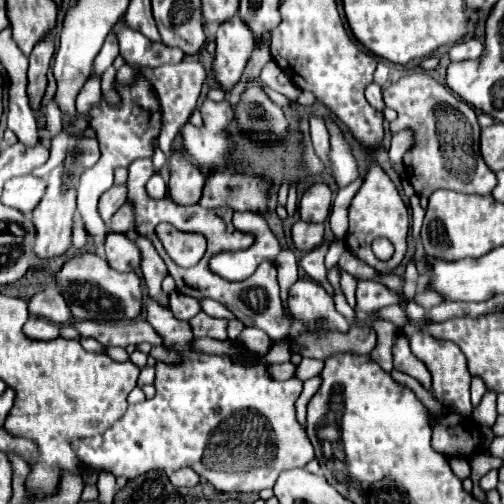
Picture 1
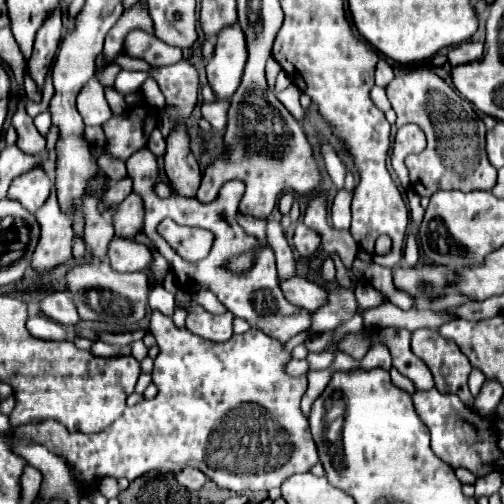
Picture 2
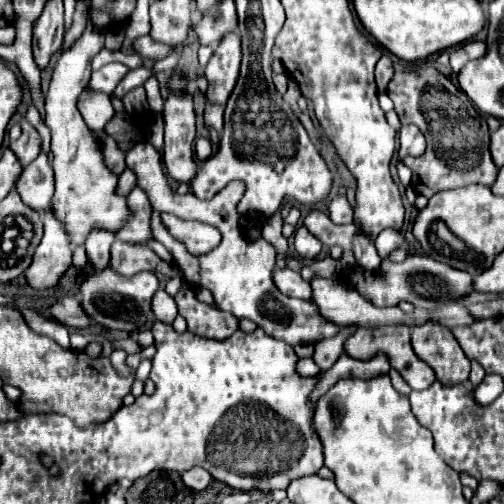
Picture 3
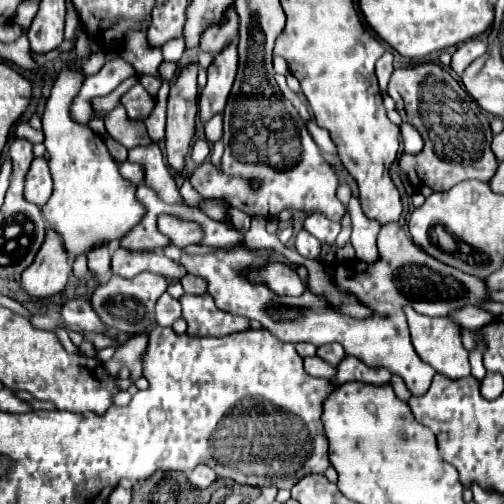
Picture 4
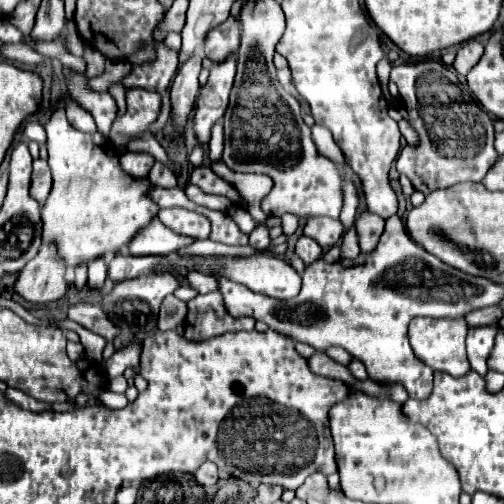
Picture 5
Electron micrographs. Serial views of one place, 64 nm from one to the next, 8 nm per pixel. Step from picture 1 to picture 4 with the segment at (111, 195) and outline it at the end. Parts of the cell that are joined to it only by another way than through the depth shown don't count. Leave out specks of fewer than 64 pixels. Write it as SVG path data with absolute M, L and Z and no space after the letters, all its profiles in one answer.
M124 162L124 164L120 166L120 174L124 176L124 180L128 180L130 184L136 184L136 186L144 180L144 172L142 172L142 168L140 168L138 164Z

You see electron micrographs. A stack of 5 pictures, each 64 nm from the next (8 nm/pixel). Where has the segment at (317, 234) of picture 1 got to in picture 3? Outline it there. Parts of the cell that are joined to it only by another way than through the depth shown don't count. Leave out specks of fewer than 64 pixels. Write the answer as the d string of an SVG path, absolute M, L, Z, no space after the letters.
M300 226L296 230L296 234L294 234L294 246L296 246L296 252L302 258L308 258L308 260L316 258L320 254L320 250L322 250L320 240L316 240L316 236L312 236L308 232L308 228L304 228L304 226Z

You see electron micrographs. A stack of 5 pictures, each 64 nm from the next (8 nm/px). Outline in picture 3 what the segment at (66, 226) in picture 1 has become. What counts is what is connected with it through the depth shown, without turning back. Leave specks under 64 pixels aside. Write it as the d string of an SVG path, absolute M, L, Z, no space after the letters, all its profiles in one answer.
M48 208L44 212L44 238L36 248L30 268L26 270L26 278L32 288L50 288L58 282L58 278L68 270L70 264L72 264L72 246L68 244L68 234L64 232L64 224L60 224L60 220L52 216L52 208Z

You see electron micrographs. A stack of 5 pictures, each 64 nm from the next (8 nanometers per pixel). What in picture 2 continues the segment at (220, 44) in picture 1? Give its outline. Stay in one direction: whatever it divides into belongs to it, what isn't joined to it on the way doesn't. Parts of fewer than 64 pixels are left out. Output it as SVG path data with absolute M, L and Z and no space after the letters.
M240 26L224 28L224 32L218 32L214 58L206 64L208 82L218 98L230 98L236 92L240 86L240 76L244 74L246 60L248 50Z

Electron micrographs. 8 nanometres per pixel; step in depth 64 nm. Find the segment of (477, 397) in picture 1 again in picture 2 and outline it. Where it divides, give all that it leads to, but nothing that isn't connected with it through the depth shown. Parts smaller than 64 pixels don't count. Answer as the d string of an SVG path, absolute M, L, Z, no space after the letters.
M472 370L472 372L470 372L470 380L468 380L468 384L470 384L470 392L472 392L474 396L482 390L484 382L486 382L486 378L480 374L480 370Z

